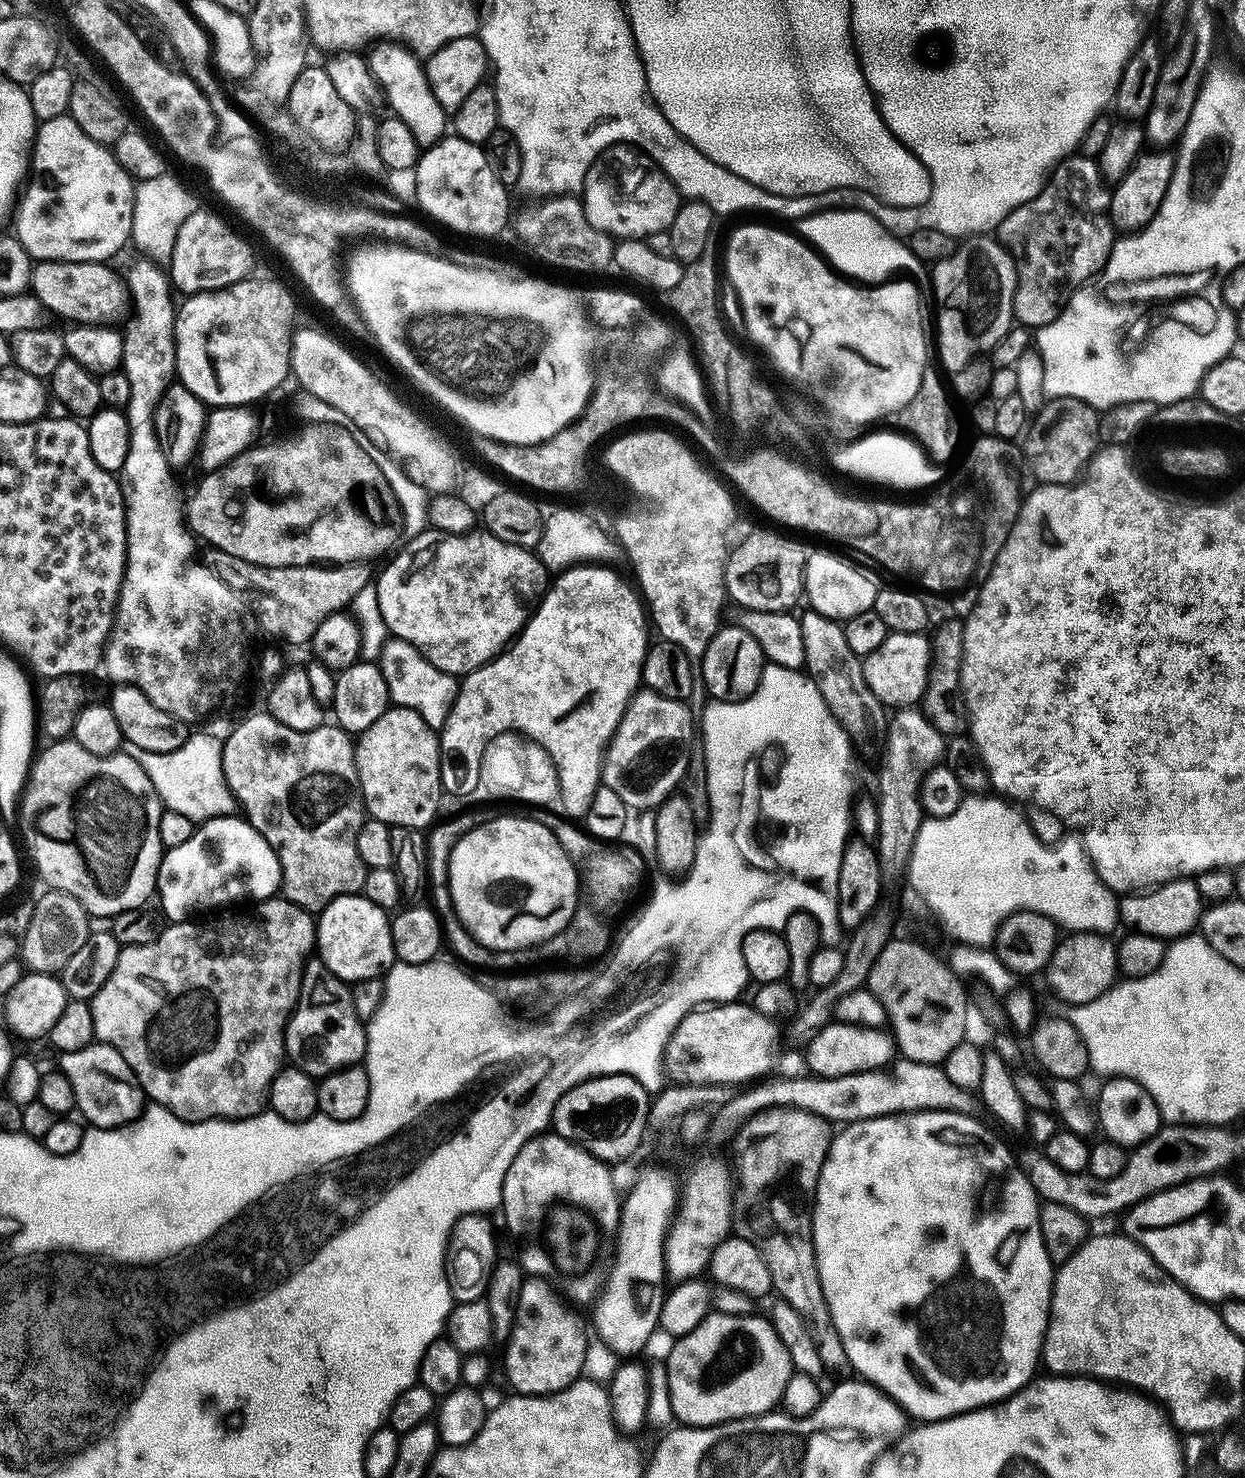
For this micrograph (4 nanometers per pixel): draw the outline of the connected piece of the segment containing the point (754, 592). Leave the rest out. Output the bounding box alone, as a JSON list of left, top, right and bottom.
[724,531,806,612]

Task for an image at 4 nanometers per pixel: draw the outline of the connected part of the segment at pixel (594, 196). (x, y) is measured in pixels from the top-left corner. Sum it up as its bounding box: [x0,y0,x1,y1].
[582,144,682,238]

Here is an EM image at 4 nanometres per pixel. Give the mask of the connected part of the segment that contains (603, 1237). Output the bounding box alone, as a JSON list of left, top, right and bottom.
[502,1134,622,1278]

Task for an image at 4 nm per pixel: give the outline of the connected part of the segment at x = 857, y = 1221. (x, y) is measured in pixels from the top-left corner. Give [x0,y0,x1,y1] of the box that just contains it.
[812,1111,1054,1422]

